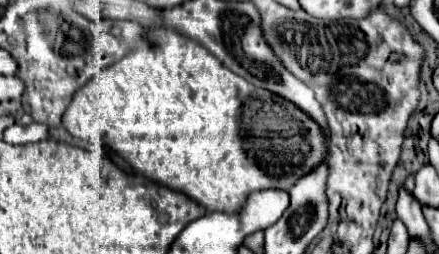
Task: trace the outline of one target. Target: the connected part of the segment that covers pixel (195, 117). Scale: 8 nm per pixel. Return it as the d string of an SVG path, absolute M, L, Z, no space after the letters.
M151 28L147 40L159 42L141 42L135 52L103 68L75 92L61 118L63 128L73 138L89 140L91 134L103 134L103 144L137 174L189 196L207 212L225 214L237 214L251 192L265 188L289 190L301 176L323 164L327 140L321 124L307 112L297 110L295 104L275 96L275 92L261 90L233 74L201 44L173 30Z

